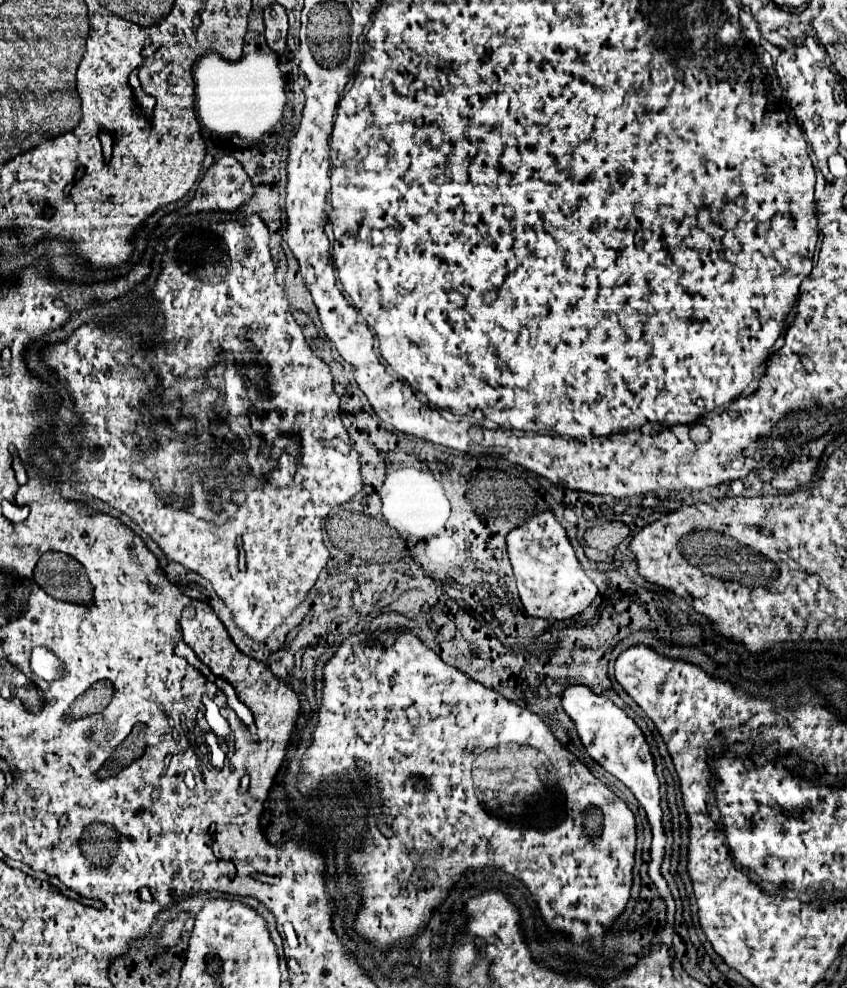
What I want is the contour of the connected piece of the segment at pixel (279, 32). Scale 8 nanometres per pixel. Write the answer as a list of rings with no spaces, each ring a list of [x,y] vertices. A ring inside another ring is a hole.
[[[272,5],[264,13],[266,23],[266,43],[268,47],[282,55],[286,51],[286,35],[288,35],[288,17],[282,5]]]

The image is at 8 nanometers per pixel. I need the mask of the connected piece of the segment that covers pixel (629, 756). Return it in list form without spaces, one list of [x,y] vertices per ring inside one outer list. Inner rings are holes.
[[[570,685],[562,693],[562,707],[566,715],[574,721],[578,735],[582,739],[582,745],[586,747],[588,755],[604,767],[608,773],[612,773],[616,779],[620,779],[638,799],[638,803],[644,807],[648,815],[648,823],[652,827],[652,847],[650,847],[650,865],[648,865],[648,877],[652,883],[660,877],[660,863],[664,857],[664,829],[662,829],[662,809],[660,809],[660,783],[654,773],[654,761],[650,755],[650,747],[646,743],[646,737],[642,729],[622,711],[618,709],[610,699],[604,699],[602,695],[596,695],[586,685]]]

